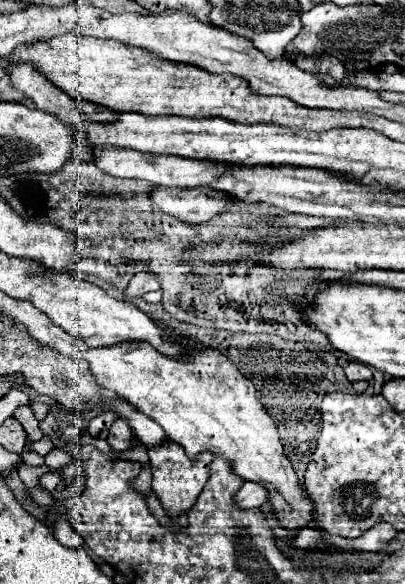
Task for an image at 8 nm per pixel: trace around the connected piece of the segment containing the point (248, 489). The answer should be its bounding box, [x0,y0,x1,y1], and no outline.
[235,482,269,508]

